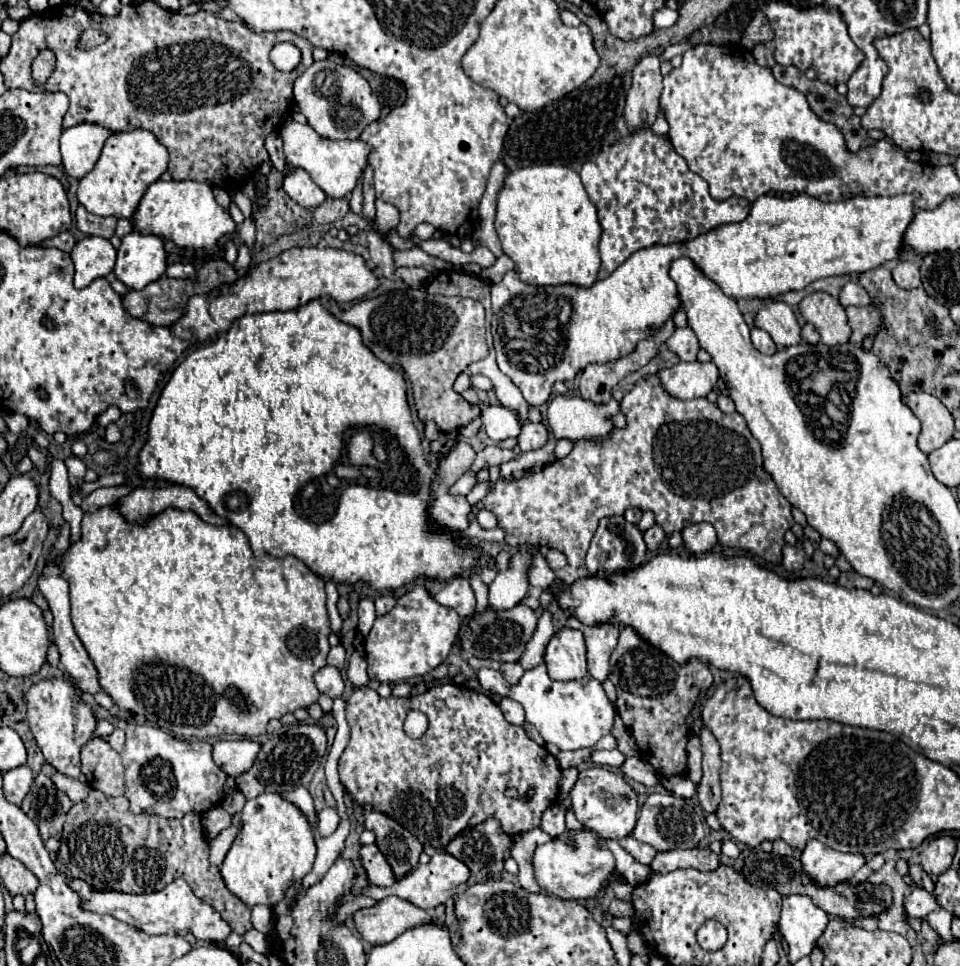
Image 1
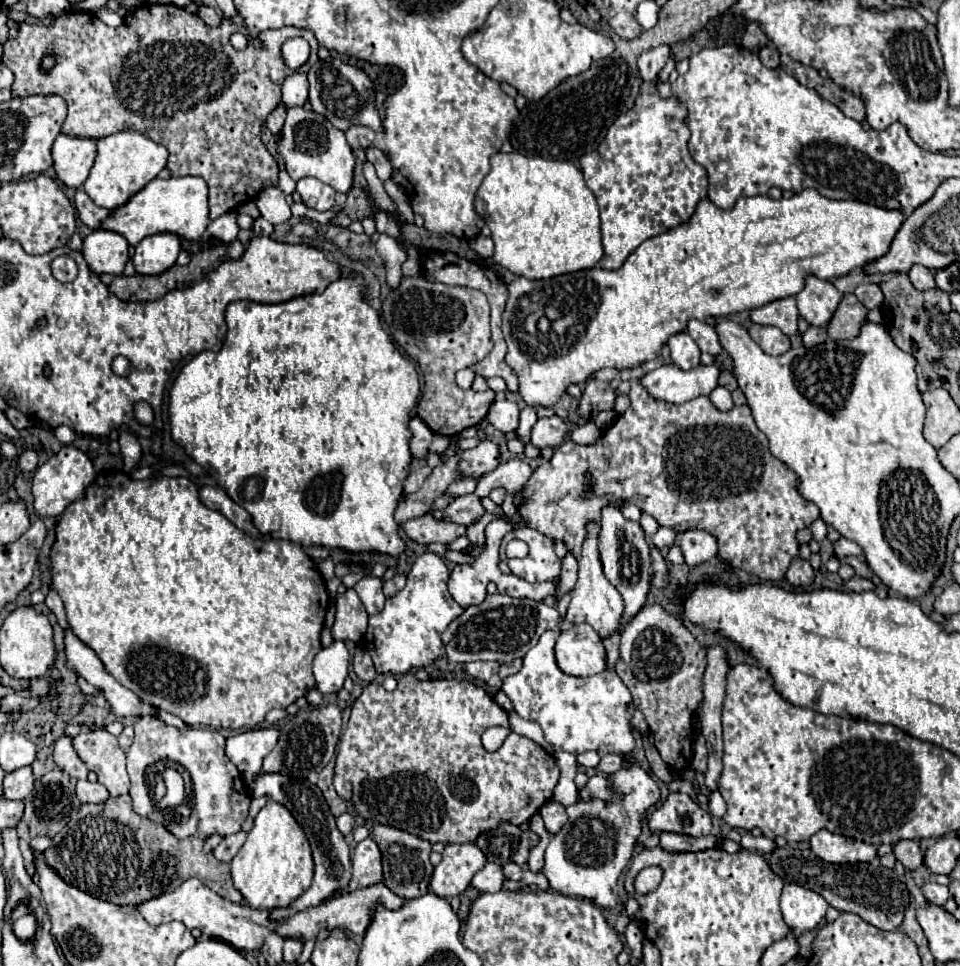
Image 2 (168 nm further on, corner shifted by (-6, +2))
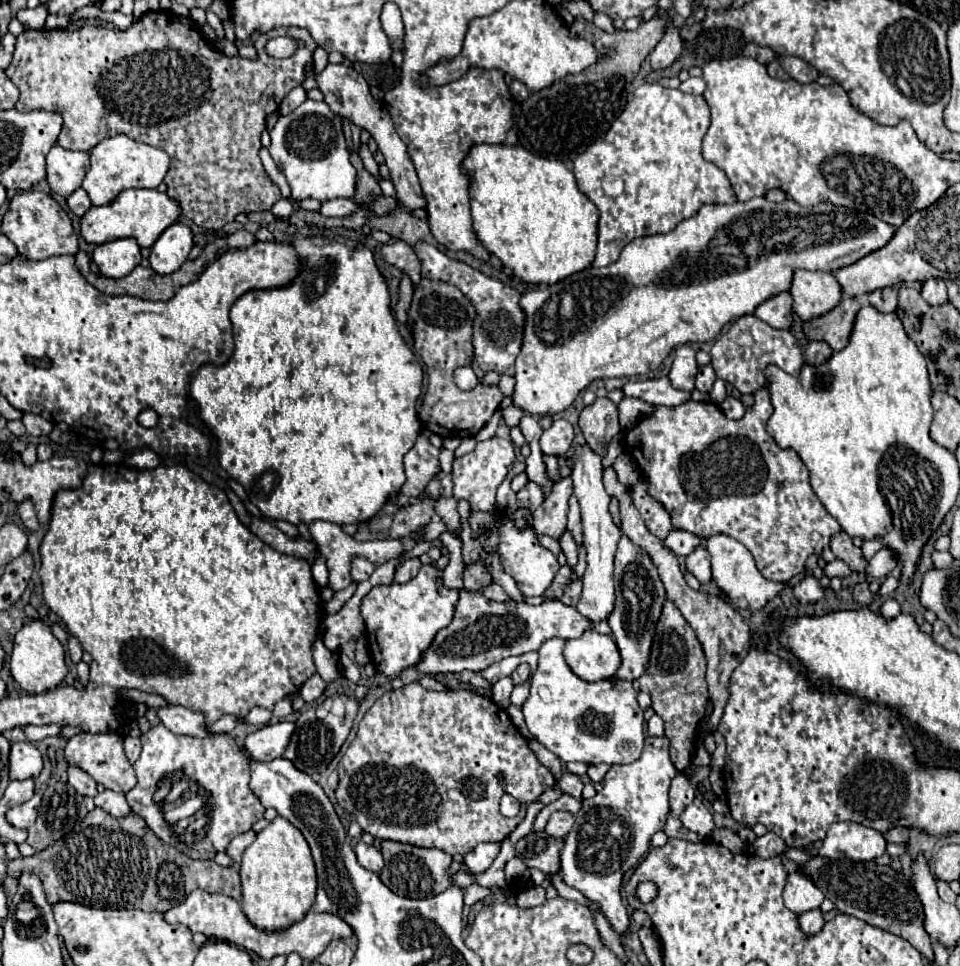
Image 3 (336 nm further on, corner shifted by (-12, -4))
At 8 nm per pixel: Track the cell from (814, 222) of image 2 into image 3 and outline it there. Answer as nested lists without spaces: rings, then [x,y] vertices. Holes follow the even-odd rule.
[[[752,198],[748,202],[734,202],[734,204],[726,204],[726,206],[716,206],[716,204],[706,204],[700,208],[700,212],[688,220],[682,220],[674,230],[666,232],[666,234],[652,234],[652,236],[642,236],[642,238],[634,238],[628,246],[624,246],[624,250],[620,252],[620,258],[604,268],[586,268],[582,272],[576,272],[564,280],[560,280],[554,286],[538,286],[536,290],[530,290],[526,294],[522,294],[520,306],[526,314],[526,326],[524,326],[524,340],[522,340],[522,350],[516,358],[516,386],[514,386],[514,394],[512,394],[512,402],[514,406],[522,408],[524,412],[530,412],[532,416],[544,416],[544,414],[558,414],[562,410],[566,410],[574,398],[588,388],[588,384],[592,380],[598,378],[616,378],[616,376],[638,376],[638,374],[648,374],[652,370],[656,370],[664,358],[670,354],[672,348],[688,344],[688,342],[712,342],[716,340],[716,336],[720,334],[720,330],[730,324],[734,318],[744,316],[744,314],[752,314],[754,308],[758,304],[762,304],[764,300],[768,300],[770,296],[776,296],[780,292],[790,290],[790,282],[792,282],[792,274],[798,268],[804,270],[826,270],[826,272],[834,272],[838,268],[850,266],[854,262],[858,262],[860,258],[864,258],[870,252],[880,250],[892,236],[894,236],[894,226],[878,220],[874,214],[868,212],[858,212],[858,210],[848,210],[848,208],[838,208],[834,204],[822,202],[816,204],[810,212],[808,208],[802,208],[800,204],[784,198],[782,202],[770,202],[766,198]]]

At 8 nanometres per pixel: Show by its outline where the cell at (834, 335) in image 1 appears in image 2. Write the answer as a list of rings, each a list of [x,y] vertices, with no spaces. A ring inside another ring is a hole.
[[[808,276],[804,290],[796,294],[800,316],[820,328],[830,324],[830,316],[834,316],[834,308],[838,308],[840,300],[842,294],[834,288],[834,284],[816,276]]]

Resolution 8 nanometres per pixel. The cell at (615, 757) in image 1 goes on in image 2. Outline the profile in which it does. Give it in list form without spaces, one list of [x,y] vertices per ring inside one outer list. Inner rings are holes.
[[[594,750],[578,754],[578,764],[586,766],[586,768],[596,768],[600,764],[600,760],[602,760],[602,756],[598,752],[594,752]]]

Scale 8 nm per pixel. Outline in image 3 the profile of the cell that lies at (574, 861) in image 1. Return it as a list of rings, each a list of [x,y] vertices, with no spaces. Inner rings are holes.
[[[646,736],[640,760],[626,766],[612,766],[604,776],[604,788],[596,792],[594,798],[582,800],[582,810],[576,814],[574,828],[566,836],[566,844],[560,852],[562,880],[596,902],[618,934],[624,934],[630,926],[620,896],[622,876],[648,852],[652,836],[664,830],[670,812],[668,790],[678,770],[672,766],[668,746],[666,736]]]

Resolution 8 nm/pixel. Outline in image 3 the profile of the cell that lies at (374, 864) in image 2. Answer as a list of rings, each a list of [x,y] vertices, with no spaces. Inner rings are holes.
[[[358,842],[358,844],[354,846],[354,852],[356,852],[358,862],[360,862],[364,868],[368,868],[368,870],[372,870],[372,872],[380,872],[380,870],[382,870],[382,866],[384,866],[384,862],[382,862],[382,852],[376,850],[374,846],[368,846],[368,844],[364,844],[364,842]]]

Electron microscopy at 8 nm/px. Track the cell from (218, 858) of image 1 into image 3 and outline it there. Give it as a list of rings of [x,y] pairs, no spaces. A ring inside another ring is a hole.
[[[248,830],[248,832],[244,832],[244,834],[236,836],[236,838],[230,842],[228,850],[226,850],[226,852],[228,852],[228,856],[230,856],[236,864],[240,864],[244,850],[254,842],[254,838],[256,838],[256,832],[254,832],[254,830]]]

